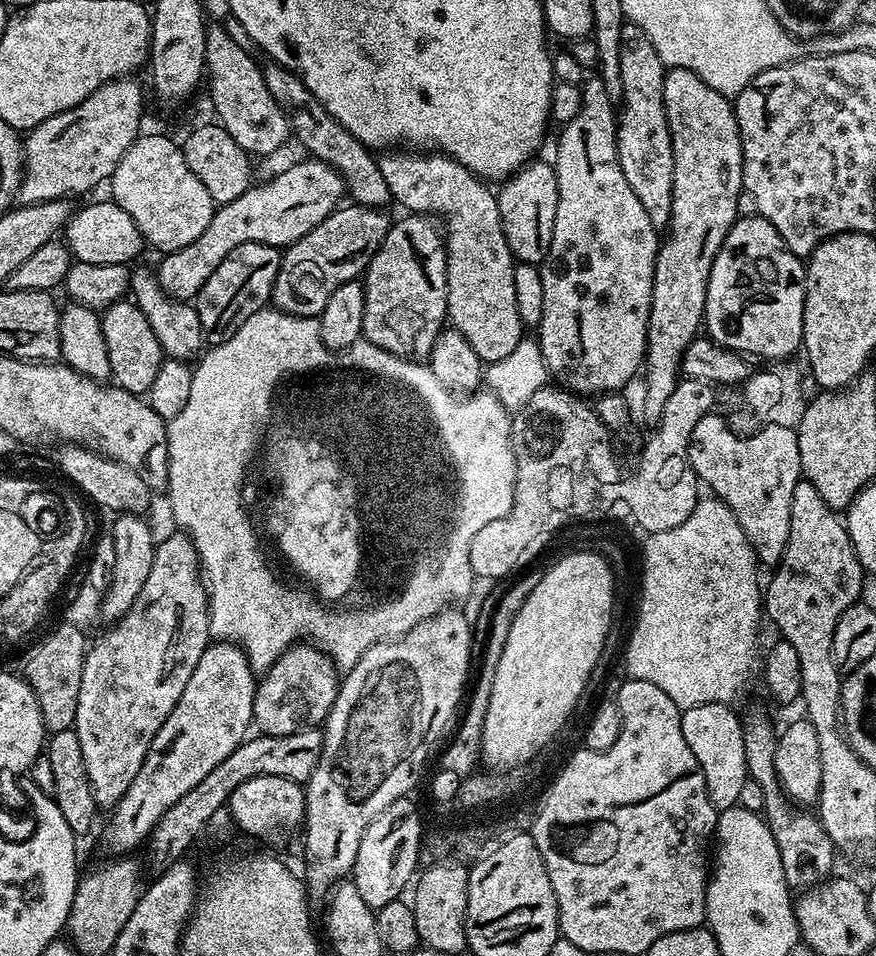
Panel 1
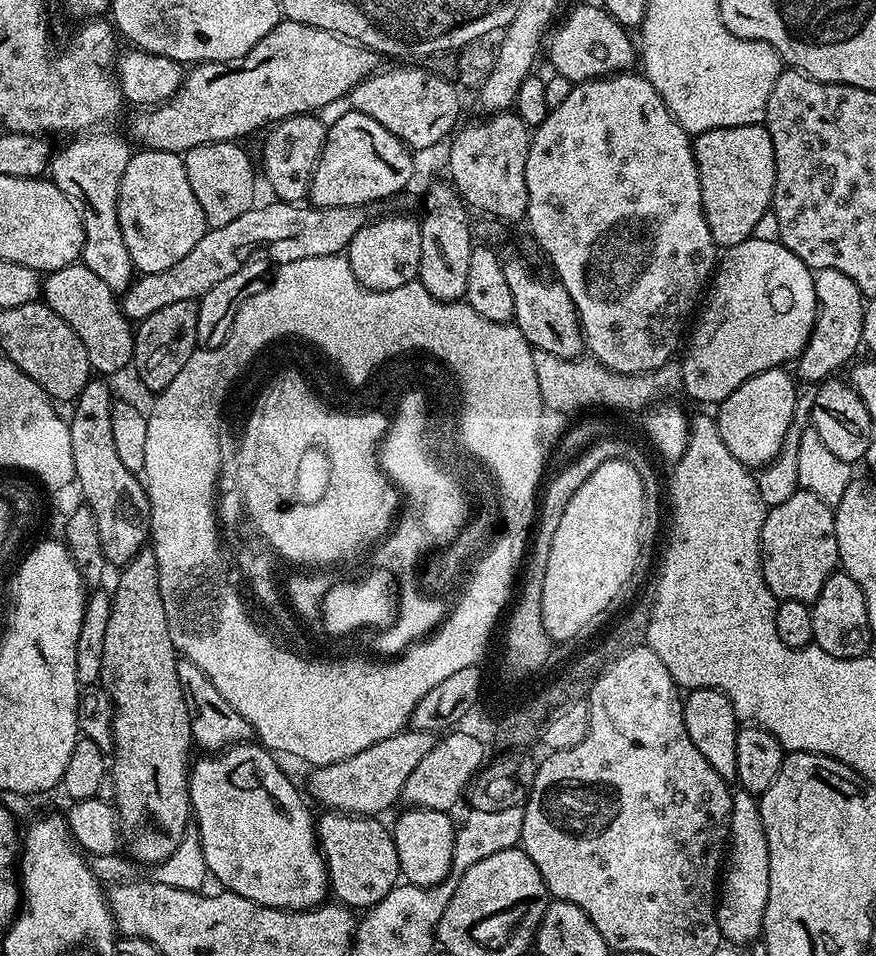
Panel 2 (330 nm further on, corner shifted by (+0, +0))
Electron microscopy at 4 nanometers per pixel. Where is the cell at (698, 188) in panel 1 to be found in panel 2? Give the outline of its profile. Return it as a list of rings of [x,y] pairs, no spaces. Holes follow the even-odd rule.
[[[764,124],[710,130],[695,137],[698,178],[702,182],[702,206],[710,234],[721,249],[752,239],[754,225],[772,207],[776,163],[774,142]]]

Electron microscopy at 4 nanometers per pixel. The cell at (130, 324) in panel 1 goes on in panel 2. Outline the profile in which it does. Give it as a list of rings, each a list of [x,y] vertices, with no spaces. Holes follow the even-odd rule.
[[[77,262],[62,270],[47,273],[42,280],[42,300],[50,310],[54,310],[54,314],[58,314],[58,318],[66,322],[66,326],[70,326],[70,330],[74,330],[74,334],[78,334],[78,338],[82,338],[82,346],[86,346],[93,373],[120,372],[132,364],[132,351],[136,345],[133,325],[124,317],[117,293],[112,292],[110,286],[106,286],[106,282],[102,282],[98,274],[94,274],[94,270],[90,270],[82,262]]]

